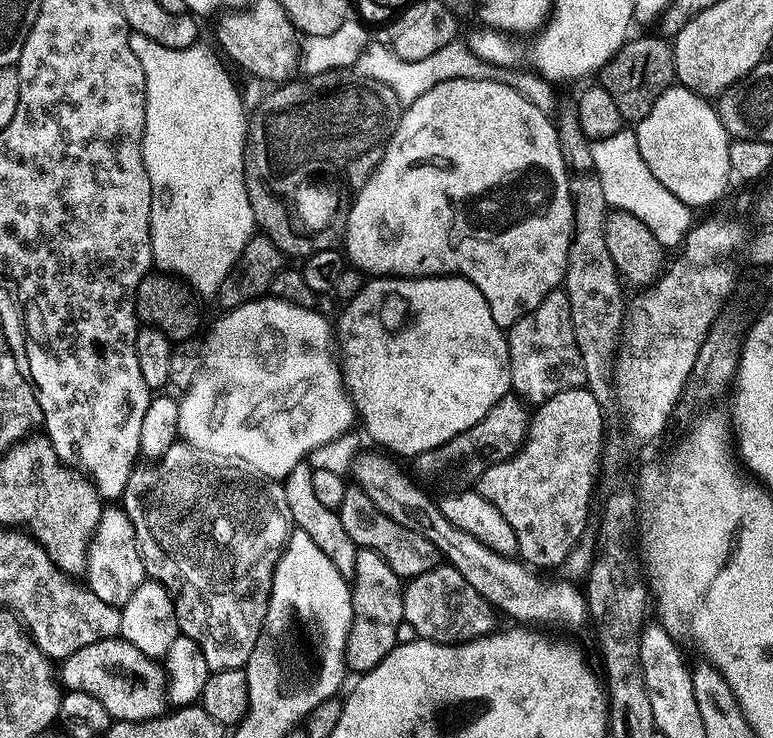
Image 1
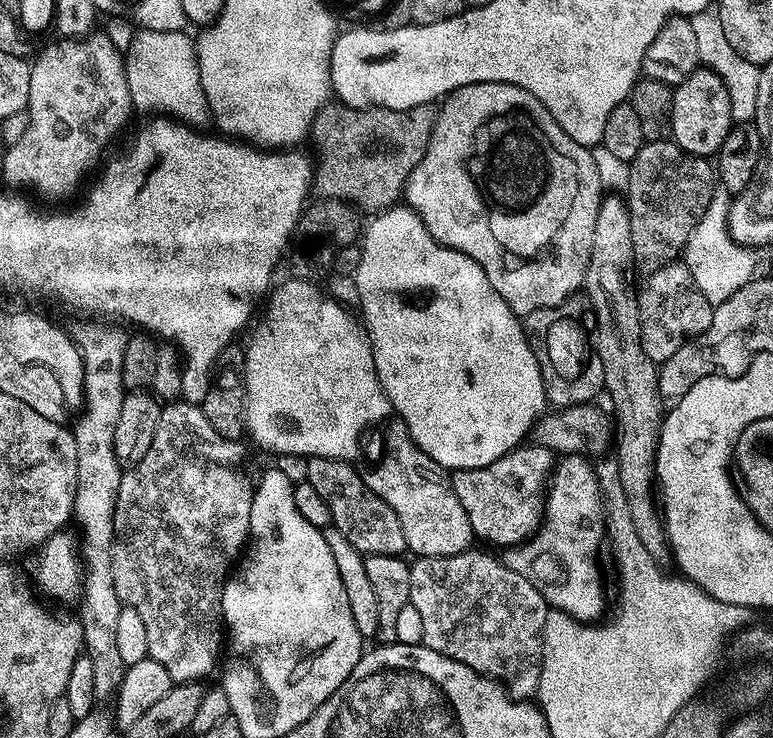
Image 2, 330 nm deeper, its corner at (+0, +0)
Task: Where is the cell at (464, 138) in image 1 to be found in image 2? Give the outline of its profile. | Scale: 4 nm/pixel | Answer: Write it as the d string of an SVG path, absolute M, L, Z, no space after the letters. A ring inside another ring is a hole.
M498 82L462 86L439 105L434 130L426 146L426 154L422 162L414 166L406 185L407 207L418 214L428 233L447 248L453 248L474 258L474 262L478 262L478 266L486 270L490 286L494 286L494 290L502 294L506 306L510 306L510 310L514 310L521 318L529 316L534 310L558 306L563 300L575 297L583 289L586 270L590 266L590 246L594 246L594 222L598 222L601 199L602 185L598 178L598 166L594 166L591 151L574 142L574 138L570 138L570 134L566 134L566 130L562 130L562 126L554 122L550 110L546 110L546 106L542 106L542 102L534 98L534 94L513 84Z

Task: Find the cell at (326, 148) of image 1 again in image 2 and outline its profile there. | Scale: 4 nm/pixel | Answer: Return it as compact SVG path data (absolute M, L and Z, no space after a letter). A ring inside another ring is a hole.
M329 102L316 113L310 129L310 141L316 151L314 156L314 188L321 197L340 200L341 203L361 213L379 214L397 203L405 195L406 185L414 166L422 162L430 134L434 130L437 109L432 104L423 104L402 110L390 110L379 106L352 108L349 104Z

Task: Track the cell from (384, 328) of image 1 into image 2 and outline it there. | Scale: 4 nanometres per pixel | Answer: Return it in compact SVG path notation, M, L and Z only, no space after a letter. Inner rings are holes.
M393 206L385 212L373 215L369 220L372 221L369 222L365 232L363 229L362 239L358 244L362 254L362 262L358 262L354 283L356 283L356 296L360 299L361 313L359 312L359 315L362 317L363 327L368 333L368 340L372 344L378 382L386 394L391 411L399 420L406 422L406 430L412 441L429 458L441 464L446 470L490 466L490 462L502 458L513 448L521 447L525 443L532 425L540 419L546 408L546 389L542 370L538 366L538 358L534 358L534 350L530 350L530 342L528 335L524 332L521 317L517 316L514 310L510 310L510 306L506 306L502 294L498 294L498 290L494 290L494 286L490 286L490 278L486 278L486 270L482 270L482 266L478 266L478 262L474 262L474 258L453 248L447 248L445 244L438 243L428 233L426 226L418 218L418 214L411 208Z

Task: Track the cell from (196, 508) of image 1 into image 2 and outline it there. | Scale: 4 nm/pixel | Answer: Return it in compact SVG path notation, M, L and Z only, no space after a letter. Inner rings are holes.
M168 402L161 407L160 417L158 418L158 430L154 430L154 442L150 442L150 450L146 450L146 455L142 457L142 462L138 462L133 468L127 469L120 477L120 489L116 495L116 509L114 510L114 518L112 519L112 525L114 526L114 534L112 535L112 577L114 578L114 590L118 594L121 605L138 610L139 616L142 617L142 623L146 626L148 655L151 659L162 662L162 666L166 666L166 674L170 674L170 678L173 682L203 681L205 679L203 676L211 674L212 667L214 667L215 664L217 667L218 661L222 656L222 617L220 614L220 611L222 610L222 590L224 589L225 580L227 580L230 575L230 569L228 569L228 567L230 567L232 563L232 567L237 563L238 557L245 551L246 545L249 543L250 506L254 502L254 494L256 493L257 485L254 476L251 476L251 474L248 473L248 464L244 461L244 448L242 445L243 443L222 438L222 434L218 434L218 430L214 430L214 426L210 426L210 422L206 422L203 407L187 402Z

